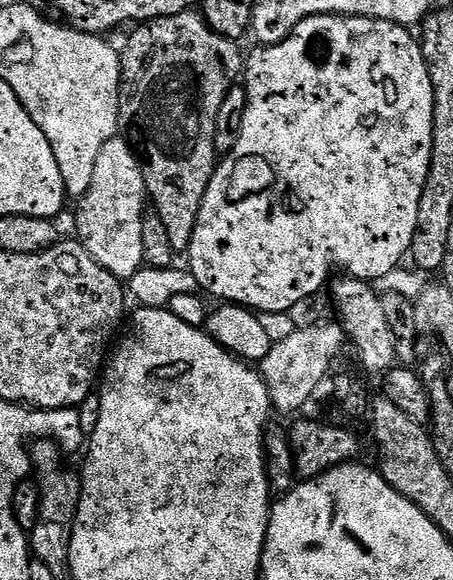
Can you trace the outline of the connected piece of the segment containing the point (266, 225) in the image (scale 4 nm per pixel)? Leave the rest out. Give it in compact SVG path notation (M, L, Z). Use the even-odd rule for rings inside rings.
M315 16L314 18L306 18L302 23L290 33L281 42L271 46L253 47L252 57L249 55L246 60L246 67L242 73L242 84L248 93L248 101L246 102L246 110L242 114L242 126L240 133L236 139L236 145L226 153L226 155L217 163L216 171L212 173L208 189L204 195L204 201L200 207L198 214L198 222L194 226L194 234L191 242L188 243L186 249L186 257L192 265L190 271L192 277L200 283L200 292L206 294L209 292L212 296L217 296L217 301L227 302L230 304L239 304L241 308L251 308L253 312L259 314L262 312L286 312L291 313L295 304L300 304L303 300L308 300L320 287L329 283L332 268L341 268L340 272L347 274L349 277L363 278L365 281L373 282L384 274L390 273L395 268L401 267L402 259L407 257L412 251L412 239L416 233L416 227L422 215L422 205L420 199L427 186L432 167L432 123L436 120L436 89L432 86L432 76L428 73L428 67L424 61L423 47L411 36L409 29L403 24L391 24L385 20L375 20L369 16ZM320 48L320 52L324 57L321 60L315 60L316 51Z

